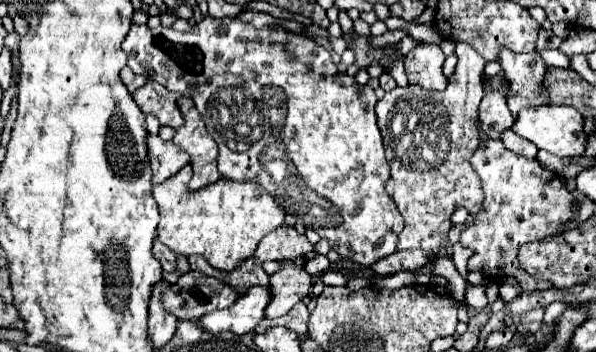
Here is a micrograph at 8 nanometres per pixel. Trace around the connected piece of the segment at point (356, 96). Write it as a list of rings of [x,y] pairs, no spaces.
[[[204,17],[190,33],[176,33],[176,31],[164,29],[164,27],[148,29],[146,25],[140,25],[140,27],[132,25],[128,37],[122,43],[122,49],[126,51],[128,65],[132,67],[132,71],[136,75],[142,75],[142,77],[152,79],[160,85],[166,85],[166,89],[170,89],[170,91],[178,91],[182,95],[188,95],[196,103],[196,109],[198,109],[198,113],[202,115],[202,119],[206,123],[208,135],[218,145],[218,171],[222,173],[222,179],[238,181],[238,183],[252,181],[256,185],[262,185],[274,197],[274,201],[278,201],[278,205],[286,213],[294,215],[296,219],[302,219],[308,229],[314,229],[320,237],[326,237],[330,241],[332,249],[336,249],[344,259],[352,259],[356,263],[362,263],[362,265],[370,267],[374,261],[378,261],[378,257],[386,257],[386,255],[396,251],[398,233],[402,231],[402,215],[398,213],[396,205],[390,201],[388,193],[384,191],[384,183],[388,179],[390,167],[388,167],[388,161],[384,157],[382,139],[380,139],[380,131],[378,131],[378,125],[376,125],[376,113],[374,113],[376,95],[374,95],[374,89],[370,89],[368,85],[360,87],[360,85],[356,85],[356,81],[352,77],[342,75],[336,69],[336,65],[332,63],[330,53],[326,49],[322,49],[320,45],[316,45],[310,37],[292,35],[292,33],[286,33],[286,31],[274,31],[270,27],[252,29],[252,27],[242,25],[238,19]]]

